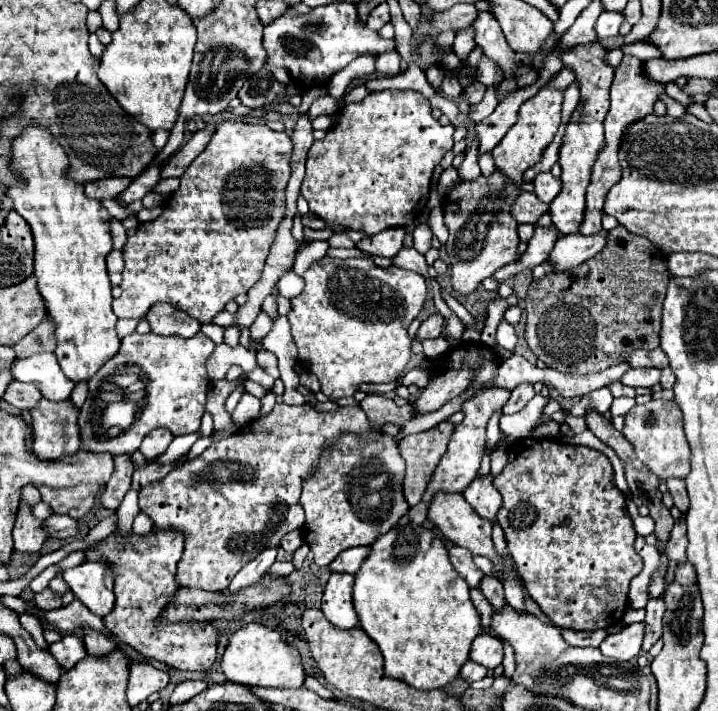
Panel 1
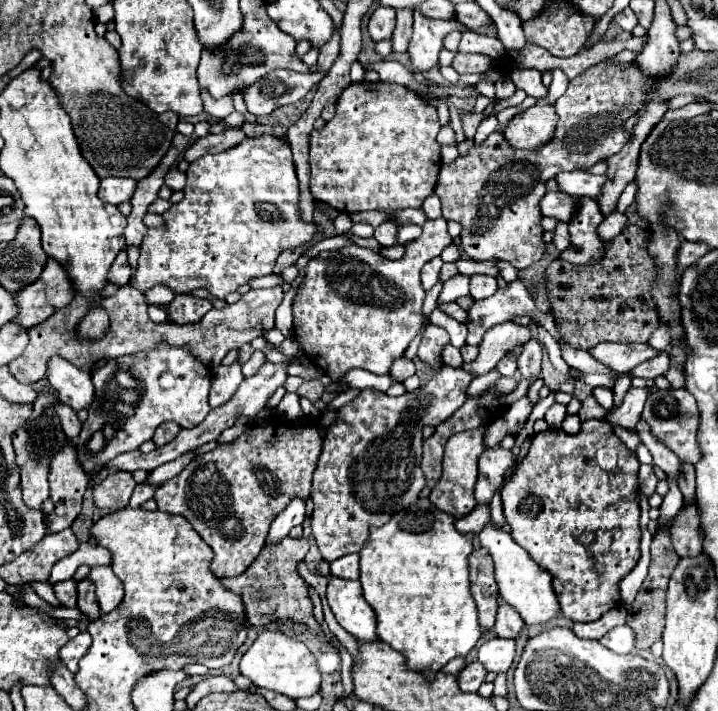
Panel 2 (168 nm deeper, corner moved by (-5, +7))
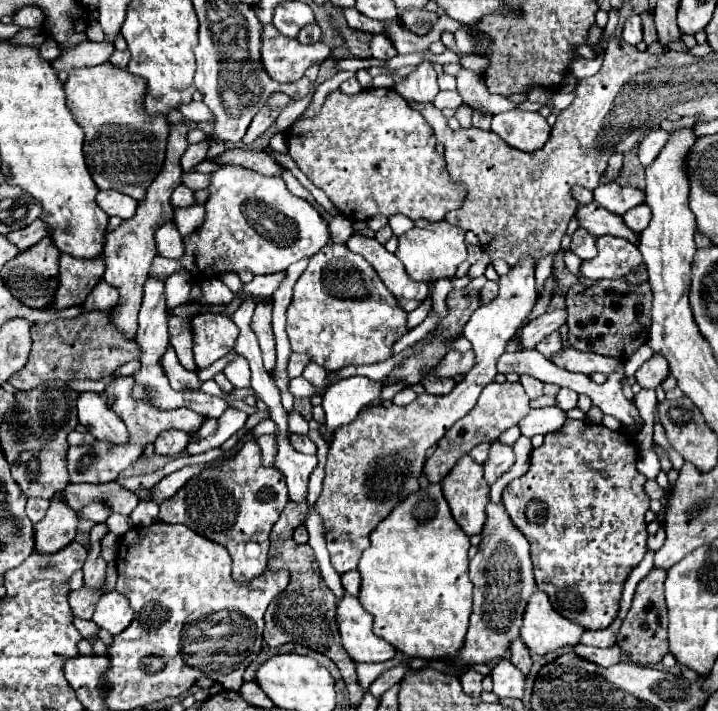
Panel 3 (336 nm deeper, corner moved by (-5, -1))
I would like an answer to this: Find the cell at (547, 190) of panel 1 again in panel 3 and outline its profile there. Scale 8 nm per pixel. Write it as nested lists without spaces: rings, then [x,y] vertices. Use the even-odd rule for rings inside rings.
[[[616,182],[598,186],[594,190],[594,200],[600,202],[604,208],[610,208],[610,212],[626,214],[630,208],[642,204],[646,200],[646,194],[640,188],[634,186],[620,186]]]

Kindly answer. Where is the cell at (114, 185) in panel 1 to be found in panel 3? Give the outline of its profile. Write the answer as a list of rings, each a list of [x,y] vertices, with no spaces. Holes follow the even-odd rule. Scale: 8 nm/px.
[[[114,190],[98,192],[96,202],[108,216],[118,216],[122,220],[130,220],[136,214],[136,206],[138,206],[138,202],[134,198],[122,194],[122,192],[114,192]]]

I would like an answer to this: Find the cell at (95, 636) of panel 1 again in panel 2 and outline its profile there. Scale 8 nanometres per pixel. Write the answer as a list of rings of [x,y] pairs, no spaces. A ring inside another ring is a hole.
[[[82,580],[78,584],[78,606],[76,606],[90,622],[98,620],[102,616],[100,608],[98,608],[98,600],[94,594],[94,584],[90,584],[90,580]]]

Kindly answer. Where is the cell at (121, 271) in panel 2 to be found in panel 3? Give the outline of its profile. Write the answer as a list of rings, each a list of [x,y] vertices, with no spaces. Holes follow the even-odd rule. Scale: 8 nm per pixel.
[[[102,280],[102,282],[90,292],[88,300],[82,304],[82,312],[92,312],[92,310],[106,312],[108,308],[112,310],[116,302],[118,302],[118,292],[114,292],[114,288],[110,288],[110,286]]]

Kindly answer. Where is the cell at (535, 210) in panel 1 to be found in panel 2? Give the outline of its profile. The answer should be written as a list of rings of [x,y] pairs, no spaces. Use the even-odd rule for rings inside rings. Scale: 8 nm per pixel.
[[[546,192],[546,196],[540,200],[540,212],[542,216],[570,222],[570,216],[574,214],[574,204],[574,196],[566,196],[564,192]]]

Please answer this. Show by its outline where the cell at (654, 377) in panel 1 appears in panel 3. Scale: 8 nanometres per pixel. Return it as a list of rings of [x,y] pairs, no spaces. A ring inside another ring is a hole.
[[[654,354],[650,360],[646,360],[634,374],[636,382],[642,386],[642,388],[656,388],[658,384],[662,384],[668,376],[668,362],[664,356],[660,354]]]

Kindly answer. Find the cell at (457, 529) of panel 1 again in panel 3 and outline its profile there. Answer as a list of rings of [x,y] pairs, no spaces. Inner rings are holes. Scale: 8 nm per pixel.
[[[534,592],[534,598],[530,598],[522,624],[522,642],[530,652],[544,656],[564,646],[576,646],[580,644],[582,634],[584,628],[562,618],[552,608],[544,592]]]

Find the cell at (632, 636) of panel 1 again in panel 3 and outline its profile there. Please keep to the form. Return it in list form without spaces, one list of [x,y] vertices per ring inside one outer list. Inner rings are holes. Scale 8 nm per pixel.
[[[578,644],[578,646],[574,646],[574,654],[578,658],[594,662],[594,664],[598,664],[602,668],[618,664],[618,660],[620,660],[620,648],[618,646],[614,646],[614,648],[592,648],[592,646]]]

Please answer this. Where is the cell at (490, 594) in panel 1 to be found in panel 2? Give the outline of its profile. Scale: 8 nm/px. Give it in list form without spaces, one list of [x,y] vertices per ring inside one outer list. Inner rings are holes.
[[[496,596],[498,600],[498,614],[496,614],[496,632],[502,638],[516,638],[516,634],[520,632],[524,620],[520,618],[520,614],[516,612],[514,606],[510,606],[506,600],[502,600],[502,596]]]

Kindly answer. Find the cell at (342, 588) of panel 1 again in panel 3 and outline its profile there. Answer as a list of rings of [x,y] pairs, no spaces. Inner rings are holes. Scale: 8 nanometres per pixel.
[[[346,594],[338,602],[338,628],[342,644],[354,662],[388,662],[396,656],[390,642],[372,632],[374,618],[358,604],[356,596]]]

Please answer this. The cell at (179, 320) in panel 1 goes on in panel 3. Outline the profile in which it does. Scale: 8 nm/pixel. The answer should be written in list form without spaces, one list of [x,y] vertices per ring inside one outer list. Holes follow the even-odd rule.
[[[198,314],[192,318],[194,356],[198,368],[208,368],[218,358],[224,358],[236,344],[238,328],[222,314]]]

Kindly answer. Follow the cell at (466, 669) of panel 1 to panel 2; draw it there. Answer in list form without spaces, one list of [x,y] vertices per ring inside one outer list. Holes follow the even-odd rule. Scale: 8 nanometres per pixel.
[[[472,662],[458,674],[458,684],[464,692],[476,692],[480,688],[480,684],[484,682],[486,674],[488,674],[488,670],[480,662]]]

